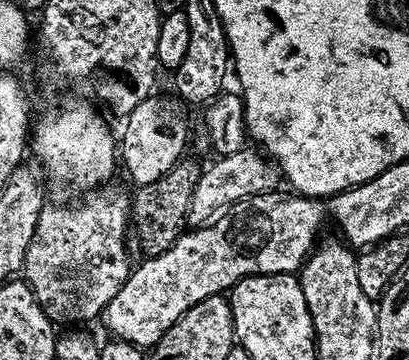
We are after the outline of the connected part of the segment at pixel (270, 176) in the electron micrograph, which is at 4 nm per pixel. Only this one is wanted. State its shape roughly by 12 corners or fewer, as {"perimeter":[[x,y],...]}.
{"perimeter":[[241,148],[205,165],[187,225],[205,225],[238,200],[271,194],[279,166]]}

